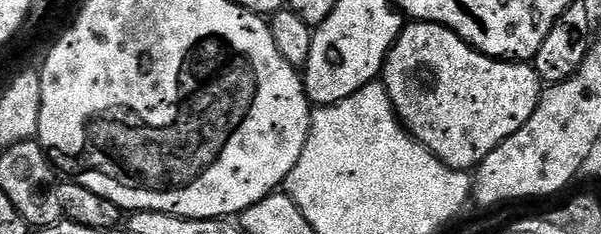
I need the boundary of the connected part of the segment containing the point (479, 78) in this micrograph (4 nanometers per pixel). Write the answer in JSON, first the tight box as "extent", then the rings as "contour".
{"extent":[381,21,541,170],"contour":[[[428,21],[408,24],[387,52],[381,83],[386,87],[395,108],[395,115],[408,133],[425,146],[432,155],[444,161],[450,169],[474,170],[509,135],[521,131],[539,106],[541,82],[530,64],[486,57],[484,53],[461,40],[444,25]]]}

